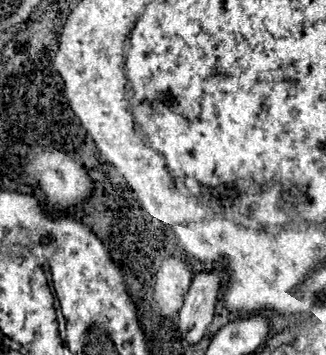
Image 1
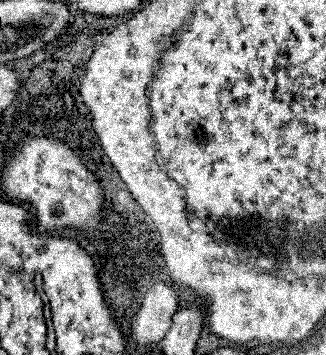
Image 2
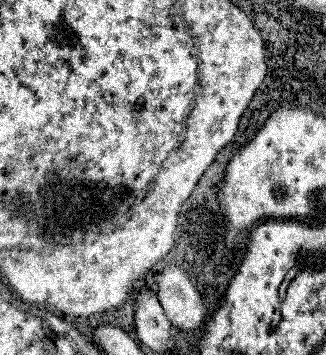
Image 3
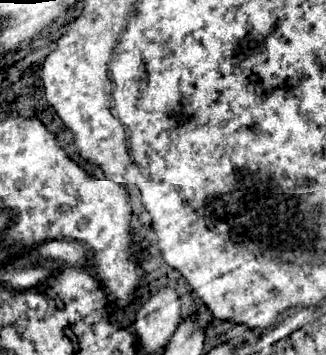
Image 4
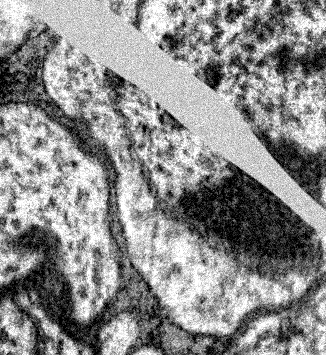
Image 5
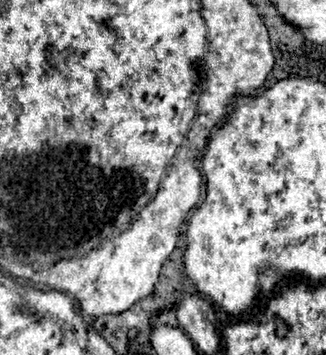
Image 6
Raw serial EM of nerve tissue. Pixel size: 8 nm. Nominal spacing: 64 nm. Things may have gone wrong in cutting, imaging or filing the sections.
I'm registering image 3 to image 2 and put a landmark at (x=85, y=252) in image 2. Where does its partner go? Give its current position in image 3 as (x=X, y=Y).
(x=248, y=231)

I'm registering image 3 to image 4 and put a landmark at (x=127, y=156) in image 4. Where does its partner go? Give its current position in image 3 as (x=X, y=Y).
(x=188, y=139)

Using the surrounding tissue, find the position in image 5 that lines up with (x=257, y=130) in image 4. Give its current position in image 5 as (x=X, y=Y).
(x=278, y=104)

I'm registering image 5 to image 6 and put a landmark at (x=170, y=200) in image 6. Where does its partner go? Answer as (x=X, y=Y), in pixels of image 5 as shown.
(x=146, y=218)

